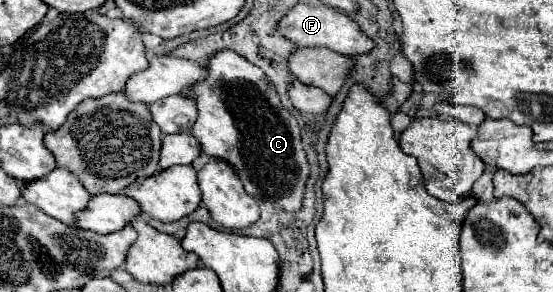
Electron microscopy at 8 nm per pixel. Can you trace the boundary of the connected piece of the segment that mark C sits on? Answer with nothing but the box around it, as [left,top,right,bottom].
[187,50,311,212]

